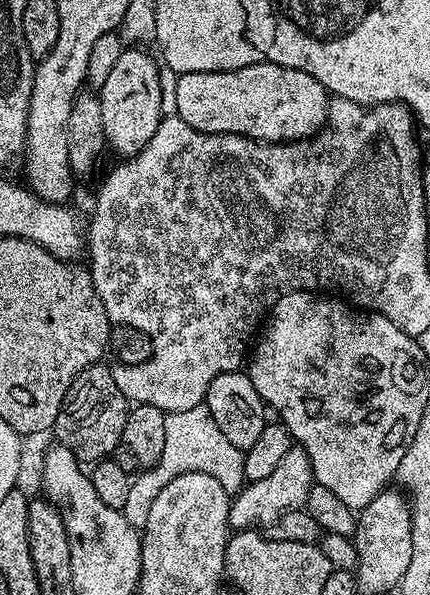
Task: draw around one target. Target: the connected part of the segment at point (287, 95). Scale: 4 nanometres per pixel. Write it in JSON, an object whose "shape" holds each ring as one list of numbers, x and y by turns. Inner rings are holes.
{"shape":[[272,62,236,70,189,72,177,77,175,114,206,134,240,134,255,142,298,142,319,133,327,122,327,89,309,72]]}

